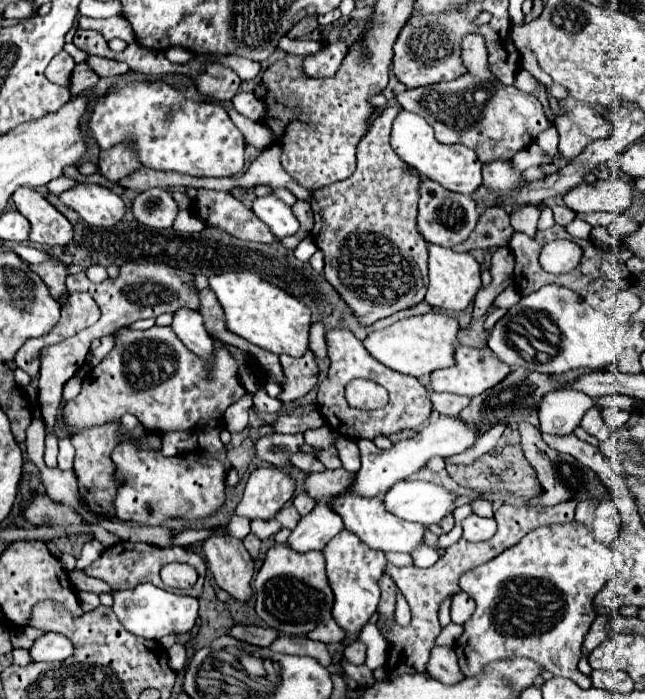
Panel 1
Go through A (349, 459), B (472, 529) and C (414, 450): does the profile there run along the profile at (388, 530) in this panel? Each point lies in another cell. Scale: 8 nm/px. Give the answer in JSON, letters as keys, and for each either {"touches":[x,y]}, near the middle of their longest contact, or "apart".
{"A":"apart","B":"apart","C":{"touches":[362,496]}}

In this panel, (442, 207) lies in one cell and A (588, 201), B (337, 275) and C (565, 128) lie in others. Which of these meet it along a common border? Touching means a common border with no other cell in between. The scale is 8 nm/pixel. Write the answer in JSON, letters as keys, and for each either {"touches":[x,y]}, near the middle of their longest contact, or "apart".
{"A":"apart","B":{"touches":[417,212]},"C":"apart"}

